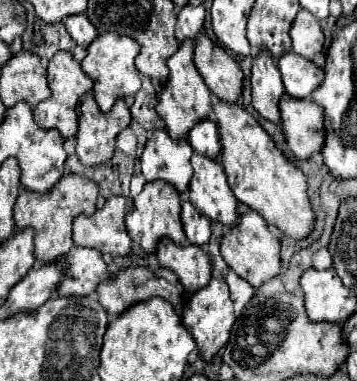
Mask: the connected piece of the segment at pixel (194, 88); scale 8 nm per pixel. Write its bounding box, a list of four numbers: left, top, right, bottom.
[157,41,213,139]

